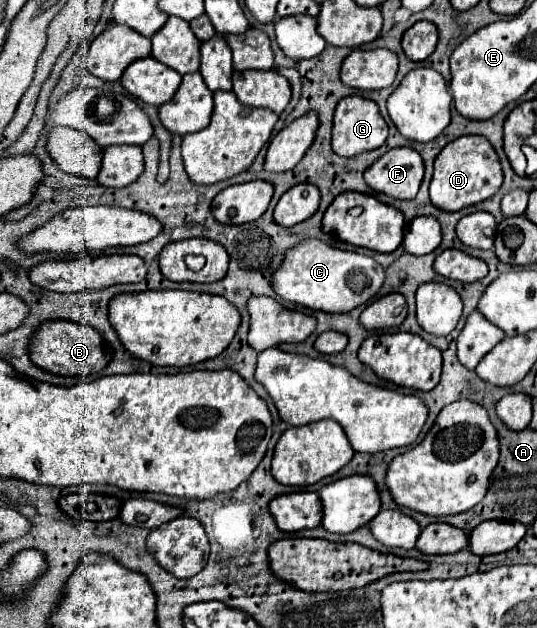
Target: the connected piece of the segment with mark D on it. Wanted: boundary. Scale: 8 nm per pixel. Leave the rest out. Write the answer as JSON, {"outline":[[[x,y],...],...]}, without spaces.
{"outline":[[[465,135],[447,143],[435,159],[435,173],[431,179],[431,201],[443,211],[459,211],[469,205],[477,205],[499,191],[503,183],[503,171],[499,157],[491,143],[481,135]]]}

